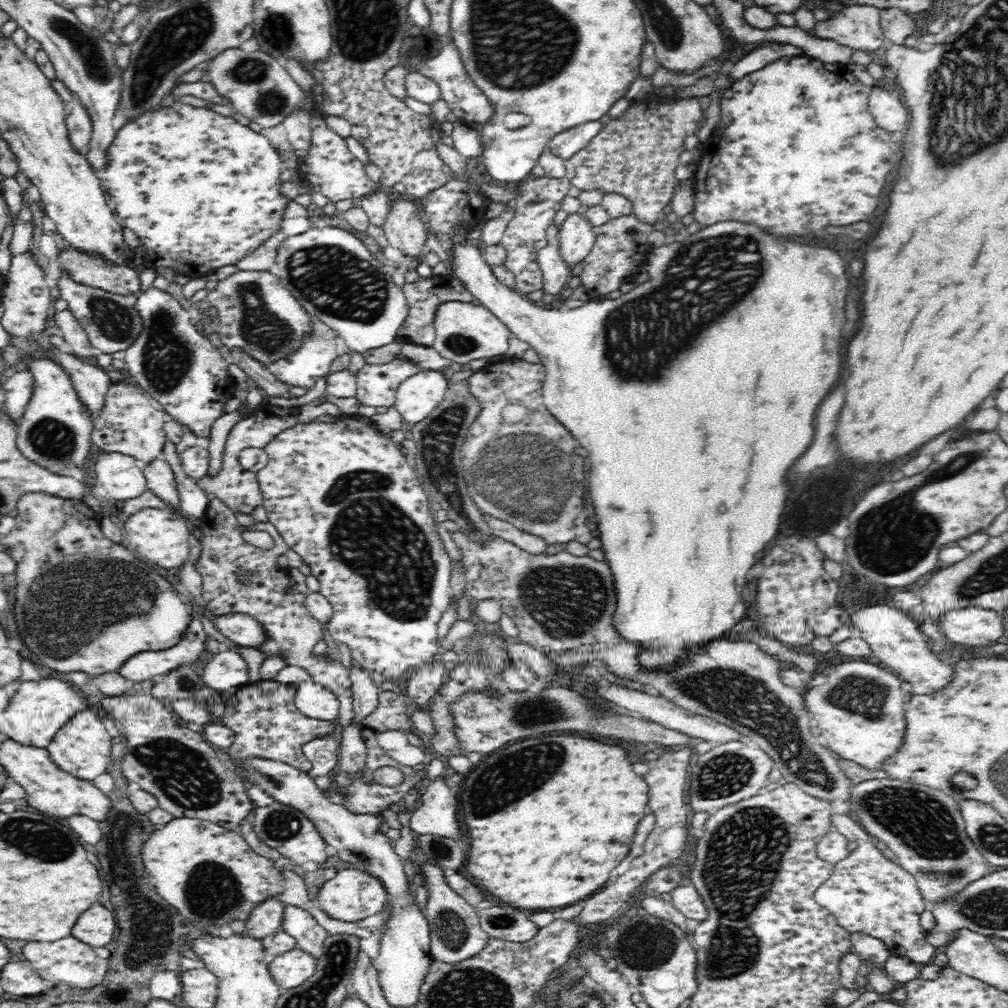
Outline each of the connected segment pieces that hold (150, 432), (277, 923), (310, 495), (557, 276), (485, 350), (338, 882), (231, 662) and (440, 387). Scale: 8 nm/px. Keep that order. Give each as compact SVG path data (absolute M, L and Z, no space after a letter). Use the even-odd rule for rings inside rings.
M112 382L105 396L102 414L93 420L91 442L104 451L119 452L134 457L141 465L160 457L167 439L163 426L166 414L152 397L132 382Z
M276 895L267 896L256 903L245 918L245 930L248 935L263 939L270 932L280 931L284 904Z
M341 415L332 421L296 421L290 428L282 430L272 440L263 446L268 454L266 466L255 472L260 492L262 493L261 505L266 510L267 521L274 525L280 537L289 548L297 552L304 563L310 566L310 574L319 580L319 593L324 595L333 606L330 620L324 624L330 636L338 644L350 648L351 658L368 671L376 670L383 674L385 679L403 680L416 666L423 666L434 661L434 654L440 652L438 639L438 621L452 602L450 580L452 580L452 561L444 543L441 540L436 520L432 516L430 506L432 502L424 491L420 478L410 462L406 459L400 443L392 441L391 437L378 431L372 425L368 416Z
M548 226L547 245L543 246L537 255L538 269L542 272L544 293L556 295L564 284L571 280L571 270L564 263L559 252L559 227Z
M448 300L436 307L434 316L434 329L436 340L432 348L446 360L466 364L473 358L493 358L506 355L509 347L511 333L506 325L492 314L483 305L472 304L472 302L461 302L460 300Z
M351 867L348 870L340 870L333 880L324 884L317 896L317 902L332 918L356 922L382 912L388 904L388 891L386 886L372 874Z
M222 648L204 666L204 672L200 678L211 690L223 691L234 686L246 685L248 683L246 663L238 653Z
M427 369L410 375L398 386L394 406L408 422L420 422L444 400L449 380L441 370Z

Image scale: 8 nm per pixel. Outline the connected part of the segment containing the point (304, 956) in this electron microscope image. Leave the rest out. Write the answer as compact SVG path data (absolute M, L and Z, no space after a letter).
M298 946L276 955L268 964L278 986L283 986L285 989L300 986L315 973L316 967L317 958Z

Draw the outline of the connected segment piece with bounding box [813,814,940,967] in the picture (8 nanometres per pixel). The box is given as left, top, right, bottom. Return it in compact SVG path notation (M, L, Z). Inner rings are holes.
M842 814L836 820L834 827L848 839L857 843L857 849L833 865L833 874L818 887L813 894L813 899L822 907L830 911L837 923L849 933L861 932L878 940L882 940L892 955L908 957L919 967L930 964L932 957L940 948L932 946L927 939L927 931L922 928L920 914L927 909L928 902L921 895L916 880L902 866L884 857L880 847L870 841L870 835L856 821L848 815Z

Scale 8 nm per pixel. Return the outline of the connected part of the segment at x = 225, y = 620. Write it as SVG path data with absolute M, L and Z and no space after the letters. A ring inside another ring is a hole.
M247 614L214 615L211 622L224 638L228 638L236 645L257 648L265 641L262 625Z

